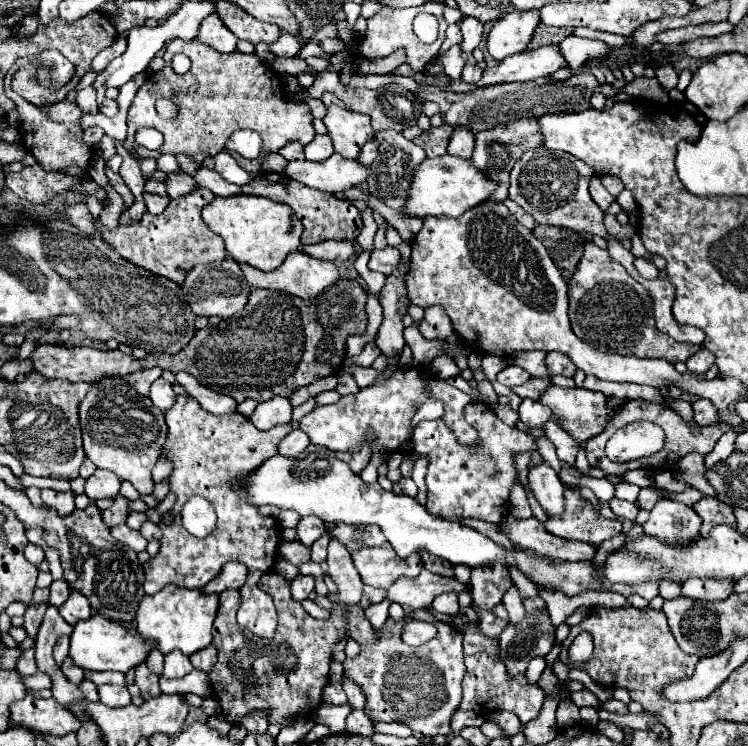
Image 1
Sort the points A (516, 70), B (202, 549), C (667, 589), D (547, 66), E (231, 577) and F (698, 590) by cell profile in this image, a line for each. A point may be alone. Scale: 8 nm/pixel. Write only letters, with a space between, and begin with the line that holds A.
A D
B
C
E
F

